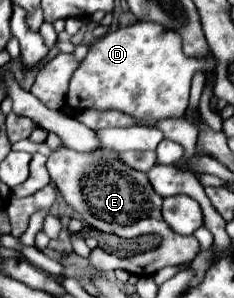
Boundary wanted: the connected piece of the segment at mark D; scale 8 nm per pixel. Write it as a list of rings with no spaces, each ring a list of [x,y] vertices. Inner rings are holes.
[[[137,21],[135,25],[121,27],[113,33],[107,33],[97,43],[89,47],[89,53],[81,61],[79,69],[73,73],[67,93],[67,105],[73,111],[79,109],[119,109],[137,117],[143,125],[153,125],[165,117],[181,117],[189,105],[189,87],[195,71],[215,71],[215,57],[211,61],[195,61],[195,57],[187,57],[179,45],[179,37],[175,33],[167,33],[163,25],[155,25],[153,21]]]

